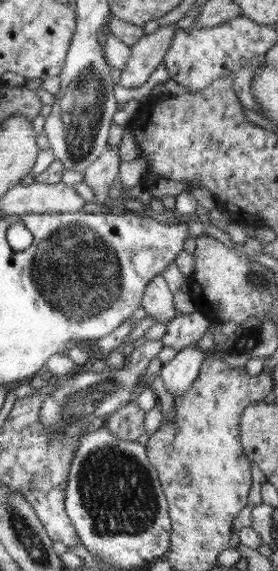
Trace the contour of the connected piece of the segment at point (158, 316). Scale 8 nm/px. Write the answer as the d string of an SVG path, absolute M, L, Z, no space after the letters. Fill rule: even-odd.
M161 275L154 276L147 284L141 305L146 315L154 317L155 323L169 323L178 314L174 309L173 295Z

